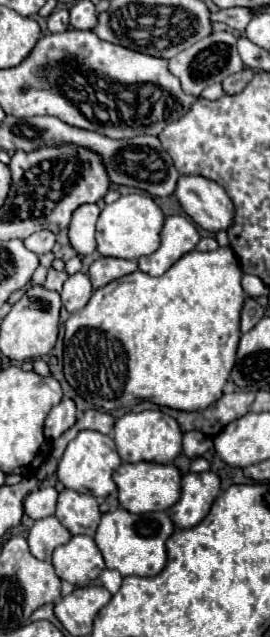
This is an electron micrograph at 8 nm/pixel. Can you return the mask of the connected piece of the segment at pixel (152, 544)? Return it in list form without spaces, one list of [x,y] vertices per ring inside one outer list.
[[[119,507],[117,511],[109,511],[101,517],[101,523],[95,533],[95,543],[105,559],[107,569],[115,569],[123,577],[155,576],[167,563],[165,541],[169,539],[173,529],[173,521],[167,517],[165,511],[133,515]]]

